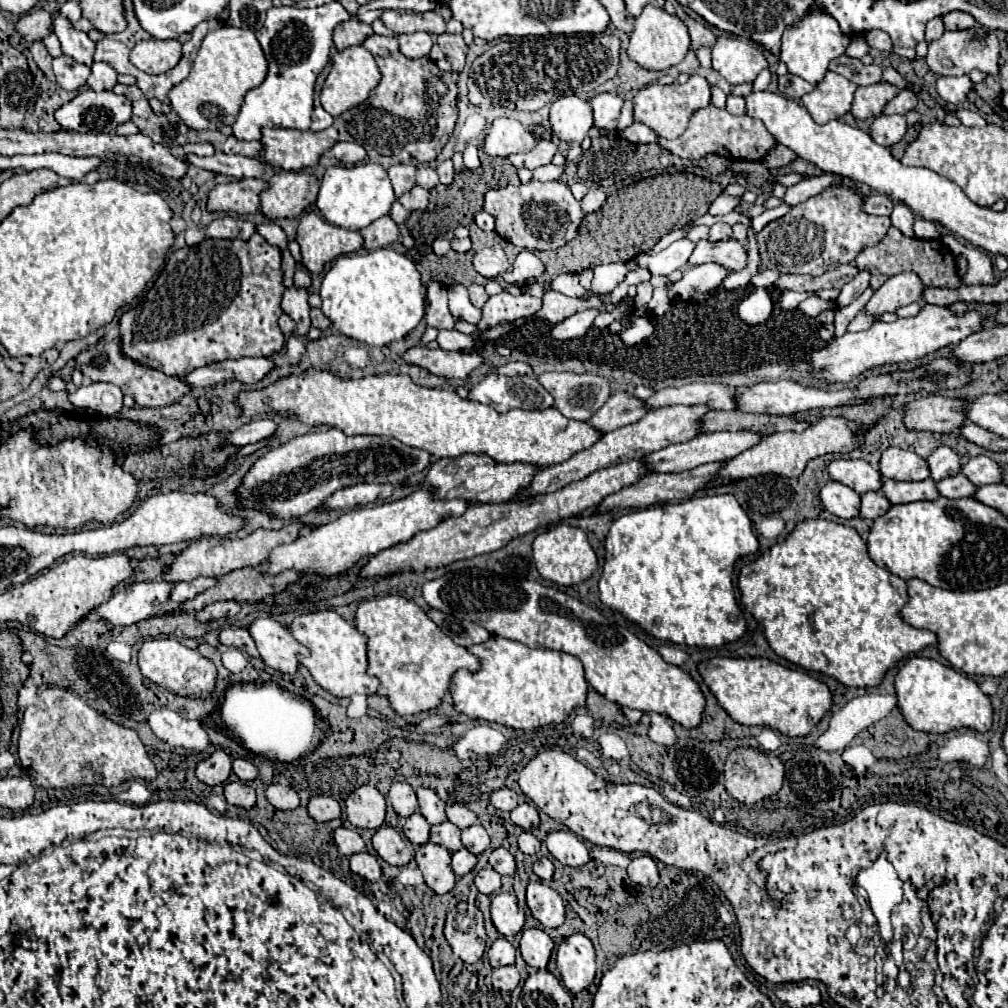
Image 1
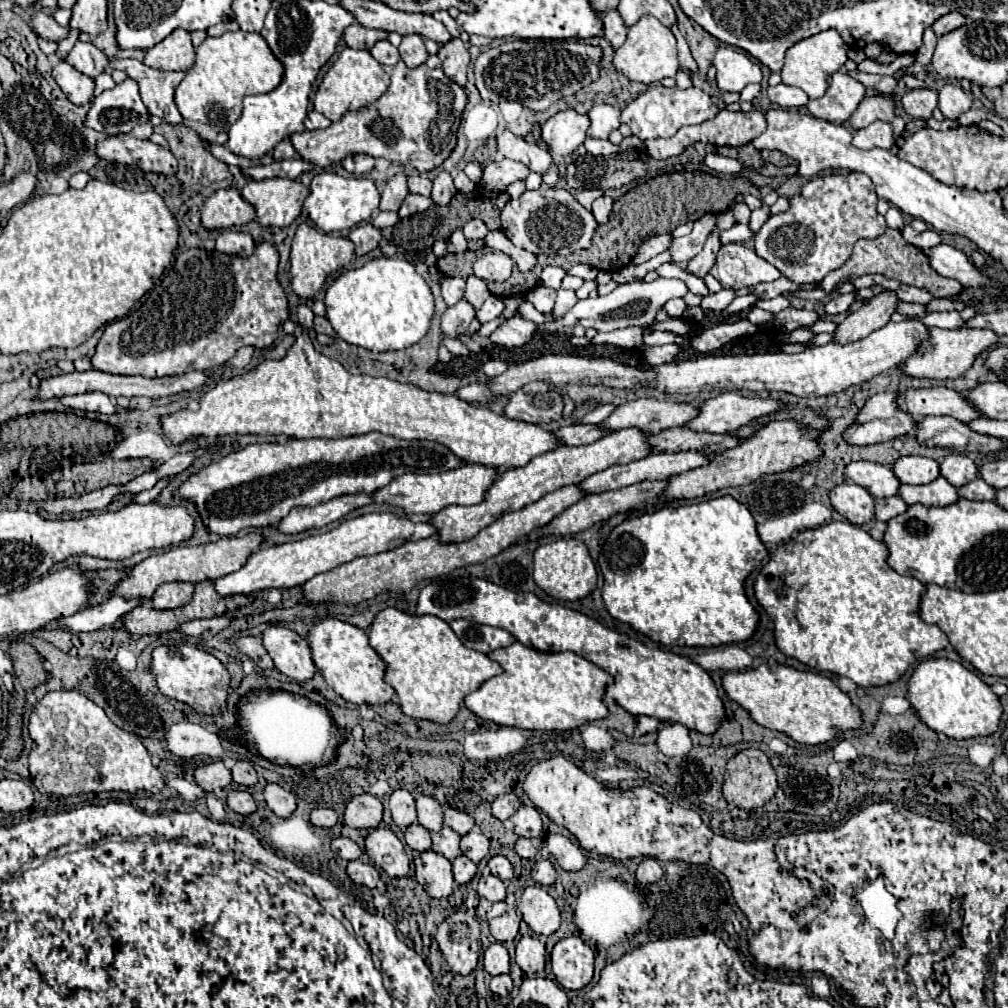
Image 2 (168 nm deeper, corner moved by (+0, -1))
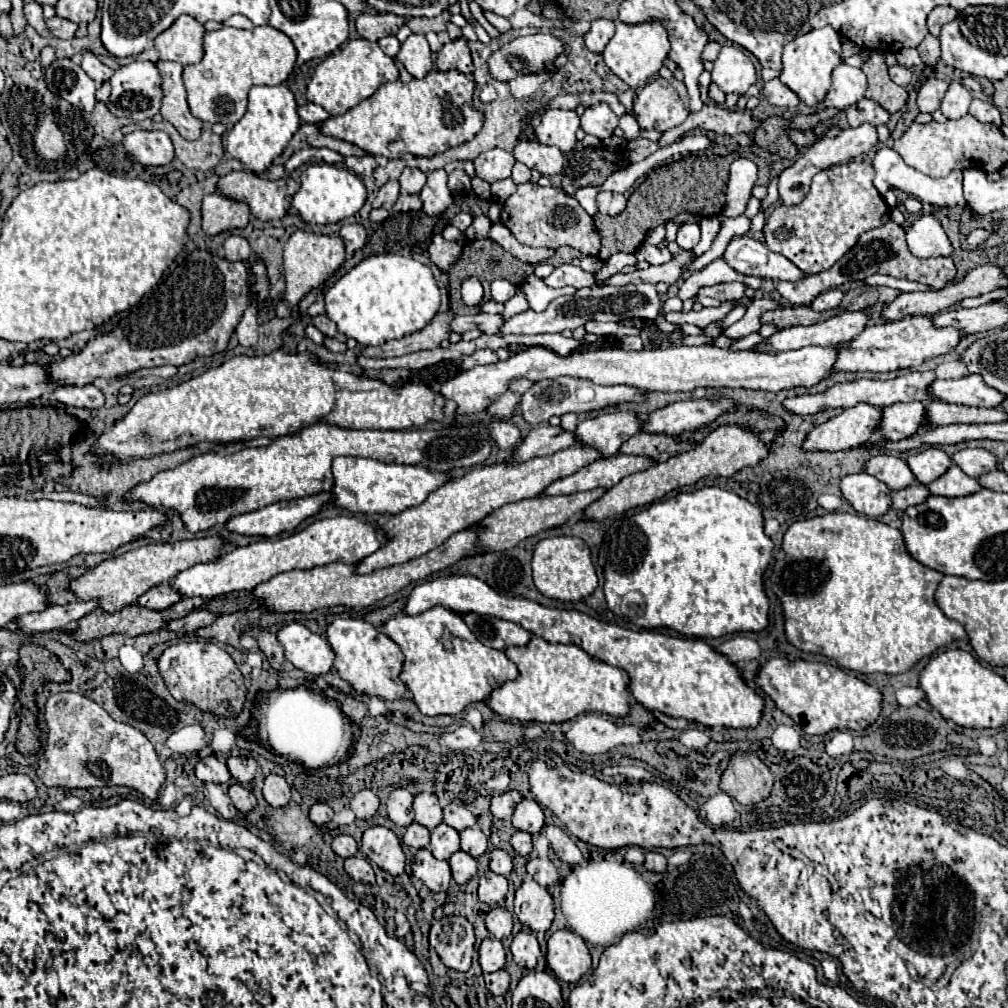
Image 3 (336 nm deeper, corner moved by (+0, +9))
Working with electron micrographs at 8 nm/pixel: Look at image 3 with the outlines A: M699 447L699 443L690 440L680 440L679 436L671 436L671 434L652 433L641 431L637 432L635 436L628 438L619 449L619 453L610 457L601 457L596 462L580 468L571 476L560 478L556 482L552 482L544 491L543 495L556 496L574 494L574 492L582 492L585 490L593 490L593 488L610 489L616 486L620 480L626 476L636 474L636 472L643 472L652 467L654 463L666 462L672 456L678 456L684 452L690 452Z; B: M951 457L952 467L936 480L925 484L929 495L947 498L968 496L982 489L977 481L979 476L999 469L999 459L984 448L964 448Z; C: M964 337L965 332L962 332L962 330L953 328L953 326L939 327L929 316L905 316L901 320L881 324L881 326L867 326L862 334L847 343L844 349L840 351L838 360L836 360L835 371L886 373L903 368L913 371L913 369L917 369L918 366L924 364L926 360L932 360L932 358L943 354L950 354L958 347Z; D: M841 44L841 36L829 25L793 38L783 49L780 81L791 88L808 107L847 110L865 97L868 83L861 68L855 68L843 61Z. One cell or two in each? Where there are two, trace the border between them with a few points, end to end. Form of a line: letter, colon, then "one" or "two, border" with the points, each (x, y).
A: two, border (619, 453), (647, 455), (655, 462)
B: two, border (953, 465), (956, 465), (967, 475), (976, 479)
C: one
D: two, border (842, 60), (832, 70), (829, 87), (819, 105)

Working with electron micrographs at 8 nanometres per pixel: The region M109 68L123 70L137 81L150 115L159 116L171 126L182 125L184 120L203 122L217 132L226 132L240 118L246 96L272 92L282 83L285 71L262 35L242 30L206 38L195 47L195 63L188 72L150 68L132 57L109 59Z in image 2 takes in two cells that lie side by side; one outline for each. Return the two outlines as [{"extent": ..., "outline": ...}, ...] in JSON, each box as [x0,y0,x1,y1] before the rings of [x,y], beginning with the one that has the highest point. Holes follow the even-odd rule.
[{"extent":[175,30,284,132],"outline":[[[238,30],[226,32],[223,36],[208,37],[200,46],[195,47],[195,63],[185,72],[184,78],[175,90],[175,103],[184,120],[203,122],[215,129],[226,132],[242,115],[243,99],[246,96],[267,94],[282,83],[284,65],[276,56],[262,35]]]},{"extent":[109,58,185,126],"outline":[[[135,58],[109,59],[109,68],[123,70],[127,77],[137,81],[140,96],[150,115],[159,116],[171,126],[182,125],[184,117],[175,103],[175,90],[182,82],[185,72],[162,71],[146,66]]]}]

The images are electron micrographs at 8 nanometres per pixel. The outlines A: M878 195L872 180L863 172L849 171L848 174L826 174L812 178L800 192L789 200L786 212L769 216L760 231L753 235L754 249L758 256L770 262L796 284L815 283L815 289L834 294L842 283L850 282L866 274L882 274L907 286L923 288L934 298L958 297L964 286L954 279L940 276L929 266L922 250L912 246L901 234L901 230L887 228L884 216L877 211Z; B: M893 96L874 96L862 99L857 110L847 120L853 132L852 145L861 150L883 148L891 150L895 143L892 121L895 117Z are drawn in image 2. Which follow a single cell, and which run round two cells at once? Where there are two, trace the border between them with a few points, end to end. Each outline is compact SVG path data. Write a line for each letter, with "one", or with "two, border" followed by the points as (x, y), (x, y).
A: two, border (887, 229), (877, 237), (860, 238), (841, 266), (831, 270), (816, 284)
B: two, border (890, 123), (878, 119), (853, 132)

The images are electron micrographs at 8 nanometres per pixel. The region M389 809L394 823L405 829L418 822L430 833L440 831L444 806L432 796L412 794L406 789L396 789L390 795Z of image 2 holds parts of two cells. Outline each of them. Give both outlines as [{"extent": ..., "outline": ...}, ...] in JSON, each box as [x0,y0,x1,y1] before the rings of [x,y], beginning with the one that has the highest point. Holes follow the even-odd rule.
[{"extent":[389,789,417,829],"outline":[[[396,789],[390,795],[389,809],[394,823],[405,829],[417,822],[417,810],[415,808],[415,794],[406,789]]]},{"extent":[415,794,444,833],"outline":[[[415,794],[415,808],[417,810],[417,822],[424,826],[430,833],[440,831],[443,824],[444,806],[432,796]]]}]

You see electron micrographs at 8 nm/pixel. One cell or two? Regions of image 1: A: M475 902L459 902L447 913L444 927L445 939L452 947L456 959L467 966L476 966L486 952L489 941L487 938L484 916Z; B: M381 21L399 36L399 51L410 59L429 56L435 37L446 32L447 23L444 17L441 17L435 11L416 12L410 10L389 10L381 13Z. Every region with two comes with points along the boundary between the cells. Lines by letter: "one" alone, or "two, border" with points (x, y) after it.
A: one
B: two, border (398, 35), (407, 32), (425, 31), (430, 32), (434, 37)

